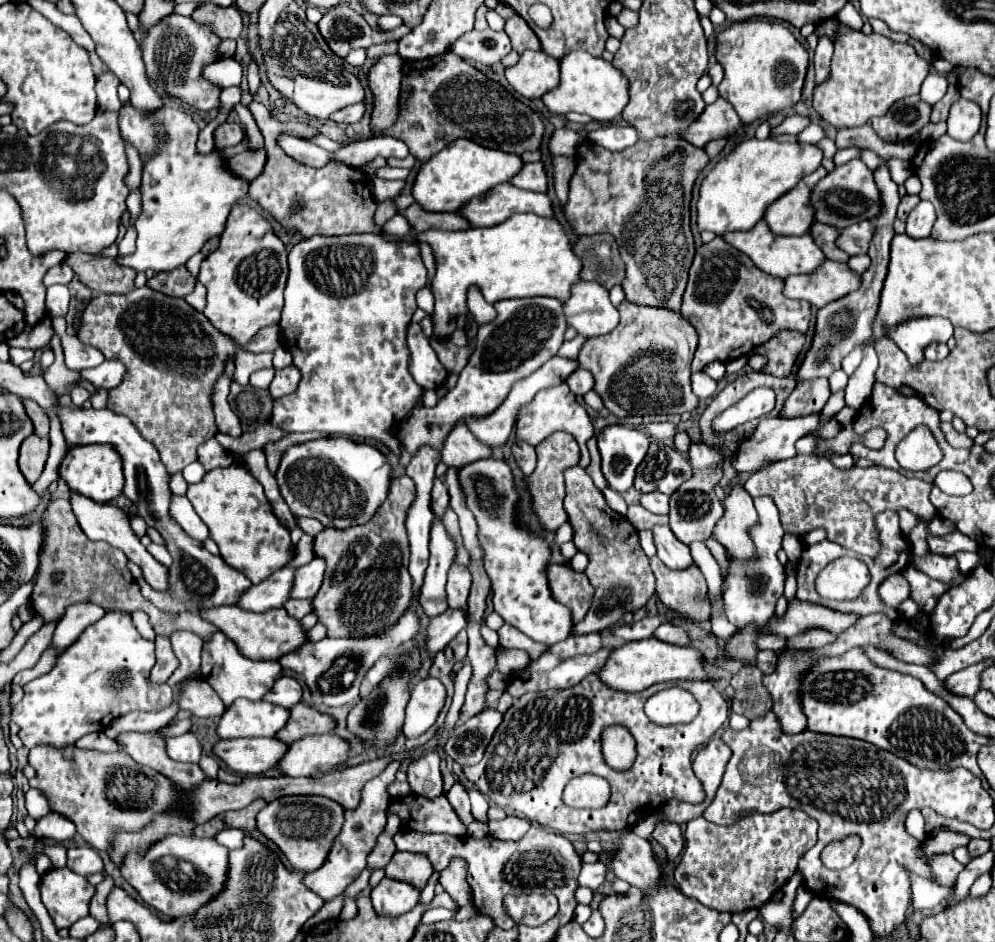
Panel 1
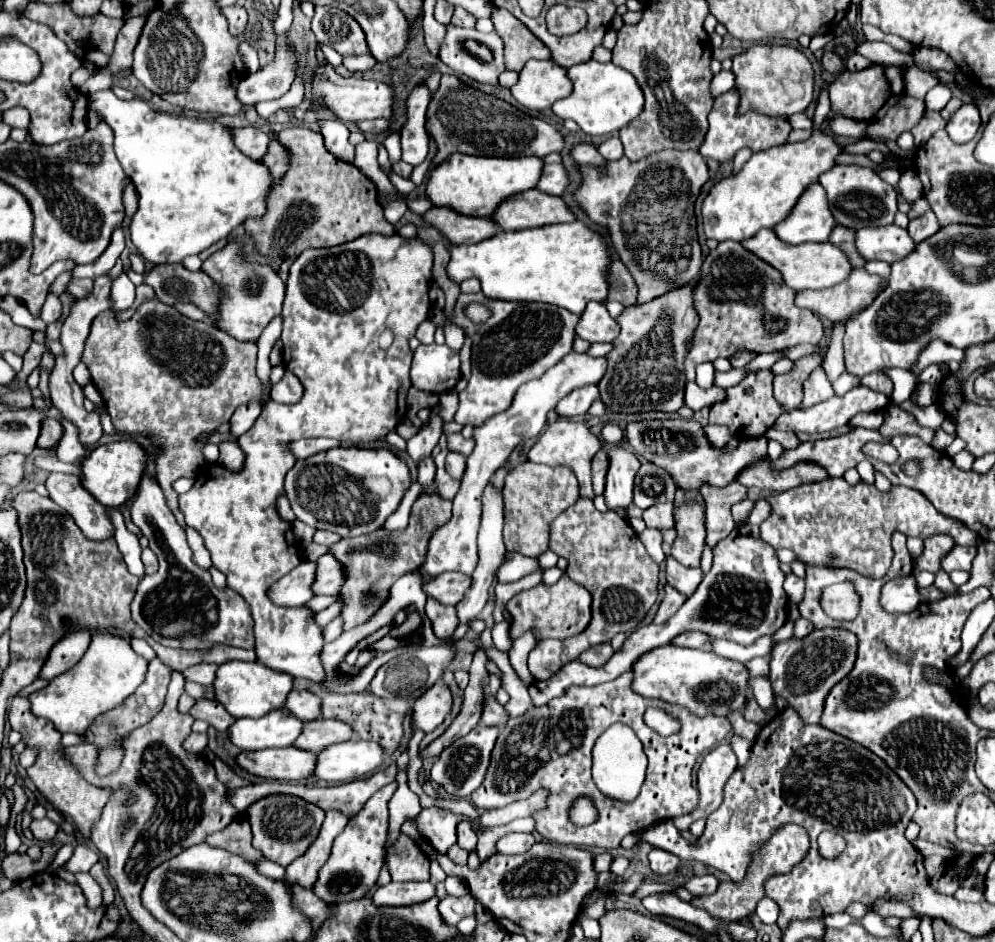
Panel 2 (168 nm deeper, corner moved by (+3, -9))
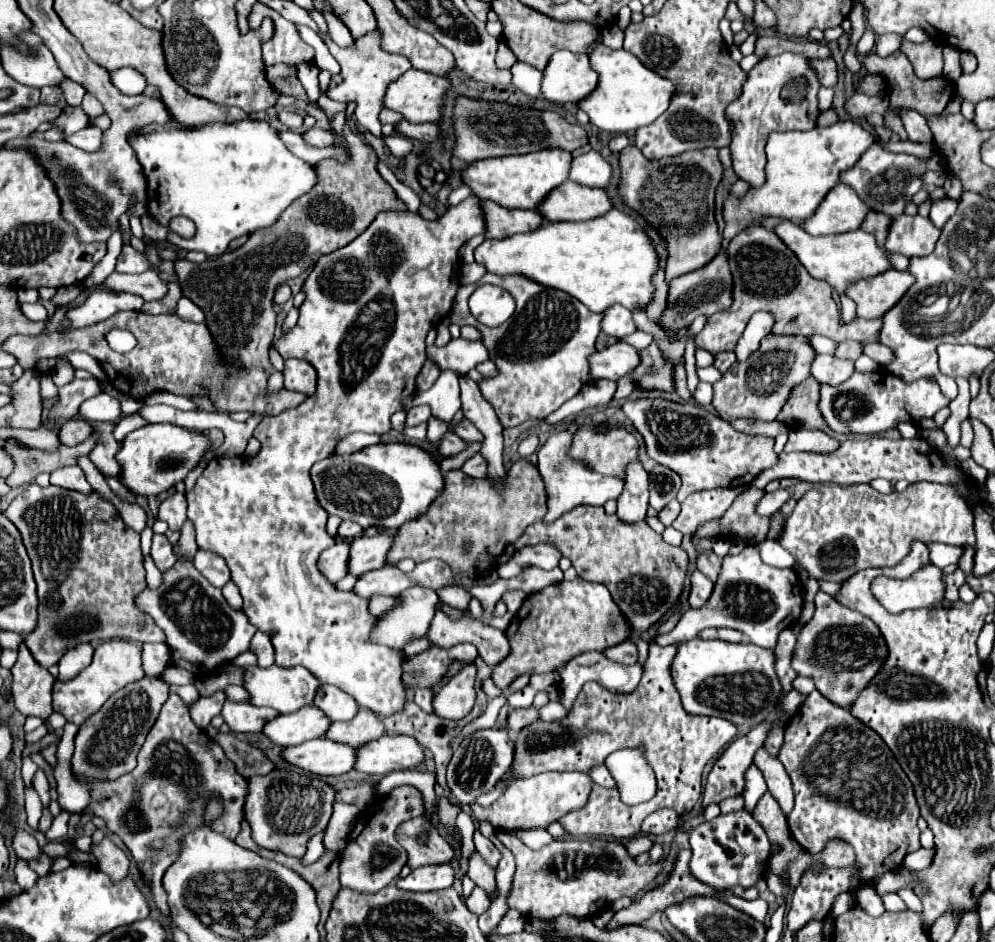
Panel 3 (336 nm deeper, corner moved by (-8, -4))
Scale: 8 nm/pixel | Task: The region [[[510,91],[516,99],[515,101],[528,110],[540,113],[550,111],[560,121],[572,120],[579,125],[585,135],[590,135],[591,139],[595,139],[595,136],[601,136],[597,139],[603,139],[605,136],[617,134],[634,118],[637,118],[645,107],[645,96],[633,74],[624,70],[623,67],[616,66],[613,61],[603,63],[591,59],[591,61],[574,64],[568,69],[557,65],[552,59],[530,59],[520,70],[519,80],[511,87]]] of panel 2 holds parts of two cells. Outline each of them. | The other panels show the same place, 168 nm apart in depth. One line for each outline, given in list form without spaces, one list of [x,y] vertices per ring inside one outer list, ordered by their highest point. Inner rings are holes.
[[[530,59],[510,91],[515,101],[528,110],[547,113],[554,102],[573,93],[573,84],[568,68],[557,65],[552,59]]]
[[[591,61],[574,64],[568,69],[570,81],[573,84],[573,93],[566,98],[553,103],[551,113],[560,121],[572,120],[579,125],[585,135],[591,139],[603,139],[605,136],[617,134],[634,118],[641,114],[645,107],[645,96],[633,74],[616,66],[612,62]]]

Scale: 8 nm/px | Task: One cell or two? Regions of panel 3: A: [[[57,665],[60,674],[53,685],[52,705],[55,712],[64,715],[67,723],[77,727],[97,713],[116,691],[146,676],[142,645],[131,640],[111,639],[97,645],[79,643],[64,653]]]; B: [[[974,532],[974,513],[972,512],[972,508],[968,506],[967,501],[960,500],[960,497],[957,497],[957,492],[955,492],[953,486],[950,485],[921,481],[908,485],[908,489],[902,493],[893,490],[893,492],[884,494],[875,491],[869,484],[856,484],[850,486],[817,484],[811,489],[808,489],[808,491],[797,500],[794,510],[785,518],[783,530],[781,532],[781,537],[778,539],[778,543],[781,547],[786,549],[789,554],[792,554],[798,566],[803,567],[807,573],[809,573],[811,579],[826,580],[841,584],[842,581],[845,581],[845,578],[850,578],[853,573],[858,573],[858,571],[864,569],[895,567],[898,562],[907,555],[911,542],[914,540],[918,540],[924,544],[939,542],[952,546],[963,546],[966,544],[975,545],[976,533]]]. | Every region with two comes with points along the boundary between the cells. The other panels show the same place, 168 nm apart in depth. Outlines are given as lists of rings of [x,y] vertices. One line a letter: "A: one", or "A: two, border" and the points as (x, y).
A: two, border (95, 645), (91, 661), (80, 672), (71, 678), (57, 680)
B: one

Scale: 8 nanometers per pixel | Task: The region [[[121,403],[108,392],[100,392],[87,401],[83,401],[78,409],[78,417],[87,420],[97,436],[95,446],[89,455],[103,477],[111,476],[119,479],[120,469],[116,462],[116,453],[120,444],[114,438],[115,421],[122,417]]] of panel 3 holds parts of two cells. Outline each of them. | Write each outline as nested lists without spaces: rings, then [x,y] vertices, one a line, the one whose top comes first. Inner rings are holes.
[[[100,392],[87,401],[83,401],[78,409],[78,417],[94,421],[118,421],[122,417],[121,403],[108,392]]]
[[[87,420],[87,422],[92,427],[93,434],[97,436],[95,446],[87,457],[90,457],[103,477],[111,476],[119,479],[120,469],[115,456],[121,443],[118,443],[113,435],[115,422],[94,420]]]

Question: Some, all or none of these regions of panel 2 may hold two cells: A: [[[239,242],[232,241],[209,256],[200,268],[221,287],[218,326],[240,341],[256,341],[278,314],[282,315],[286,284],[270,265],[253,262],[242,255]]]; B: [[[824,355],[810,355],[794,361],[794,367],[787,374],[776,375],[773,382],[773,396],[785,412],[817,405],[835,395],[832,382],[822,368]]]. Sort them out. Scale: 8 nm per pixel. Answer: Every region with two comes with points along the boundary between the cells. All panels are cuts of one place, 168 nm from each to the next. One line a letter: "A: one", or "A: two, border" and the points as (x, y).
A: one
B: two, border (821, 367), (816, 367), (805, 378), (800, 407)

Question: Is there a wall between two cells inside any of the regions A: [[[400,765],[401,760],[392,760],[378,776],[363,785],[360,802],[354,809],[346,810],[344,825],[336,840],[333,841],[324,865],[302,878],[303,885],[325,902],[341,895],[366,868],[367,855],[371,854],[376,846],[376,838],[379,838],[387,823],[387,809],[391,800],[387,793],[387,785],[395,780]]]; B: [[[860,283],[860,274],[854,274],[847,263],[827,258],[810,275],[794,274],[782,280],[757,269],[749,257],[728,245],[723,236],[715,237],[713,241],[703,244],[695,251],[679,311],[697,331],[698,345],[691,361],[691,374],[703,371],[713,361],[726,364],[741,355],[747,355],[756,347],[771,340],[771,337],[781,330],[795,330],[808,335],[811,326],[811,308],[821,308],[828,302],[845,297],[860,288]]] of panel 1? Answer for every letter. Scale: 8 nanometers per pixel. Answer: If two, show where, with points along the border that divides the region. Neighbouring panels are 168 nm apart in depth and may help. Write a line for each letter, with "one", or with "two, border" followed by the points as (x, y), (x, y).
A: one
B: two, border (783, 280), (782, 292), (786, 296), (804, 299), (811, 307)

